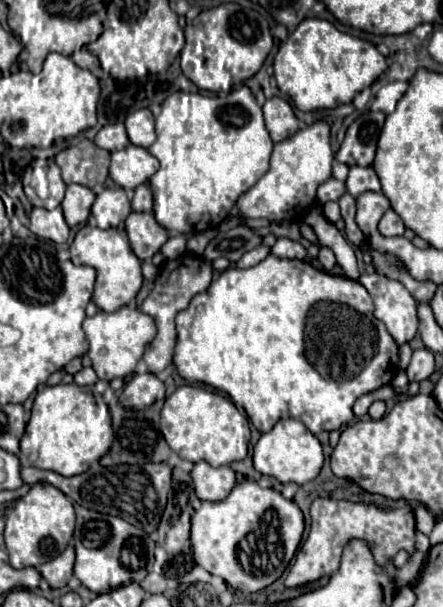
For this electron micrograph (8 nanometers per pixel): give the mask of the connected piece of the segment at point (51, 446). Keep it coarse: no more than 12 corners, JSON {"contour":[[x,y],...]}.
{"contour":[[81,385],[37,393],[21,465],[85,473],[111,447],[107,403]]}

